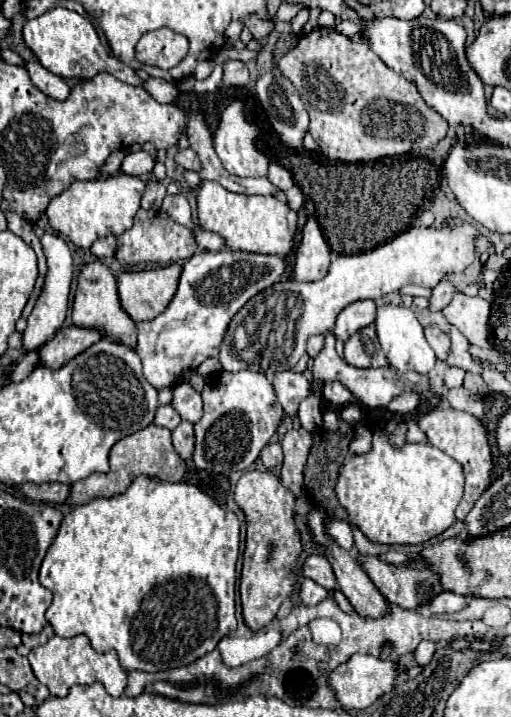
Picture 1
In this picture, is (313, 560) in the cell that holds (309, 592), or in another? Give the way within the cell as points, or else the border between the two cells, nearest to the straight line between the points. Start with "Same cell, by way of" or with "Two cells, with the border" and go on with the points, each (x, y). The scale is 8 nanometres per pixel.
Two cells, with the border (302, 578), (311, 579), (313, 582), (318, 583), (318, 585), (324, 587), (324, 589), (326, 589), (326, 591), (328, 591), (330, 595)

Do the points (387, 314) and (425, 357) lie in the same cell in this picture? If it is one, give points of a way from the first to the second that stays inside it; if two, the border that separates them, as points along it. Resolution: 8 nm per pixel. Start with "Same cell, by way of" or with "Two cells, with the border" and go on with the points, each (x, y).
Same cell, by way of (407, 345)

